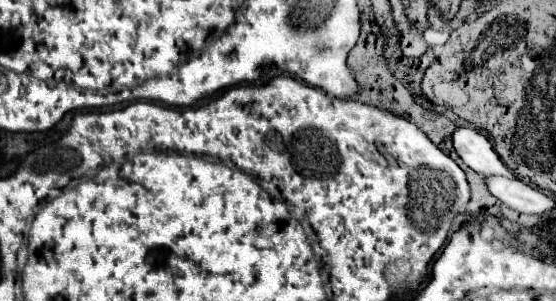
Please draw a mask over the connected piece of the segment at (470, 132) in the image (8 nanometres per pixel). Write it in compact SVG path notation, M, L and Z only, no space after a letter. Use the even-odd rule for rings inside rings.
M457 127L453 131L453 149L463 159L465 165L469 165L473 171L481 175L505 175L515 177L503 161L499 161L499 155L495 153L491 141L481 135L477 129L469 127Z

